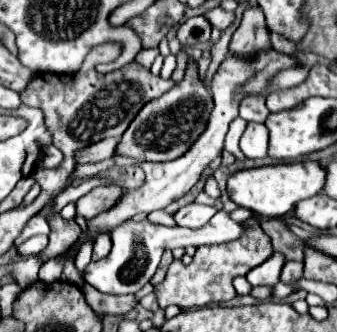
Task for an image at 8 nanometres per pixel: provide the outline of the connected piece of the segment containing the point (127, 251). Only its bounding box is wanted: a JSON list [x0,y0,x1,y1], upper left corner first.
[84,211,242,295]

